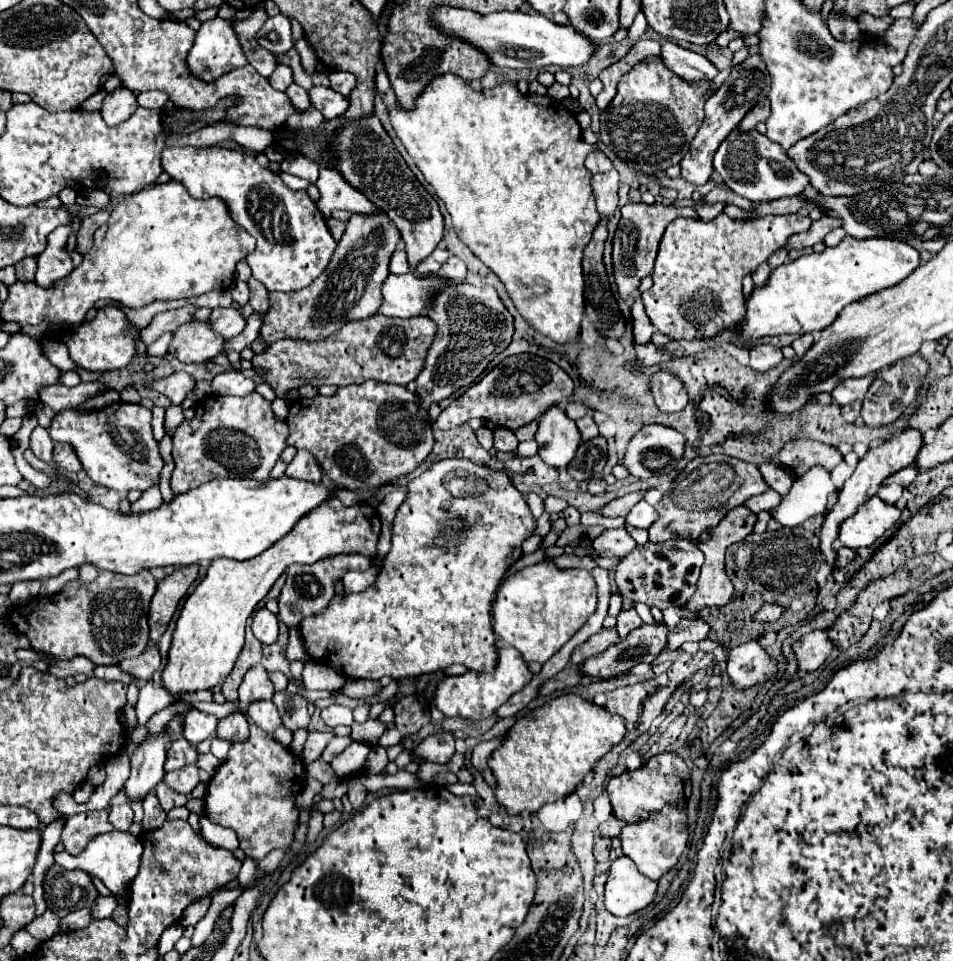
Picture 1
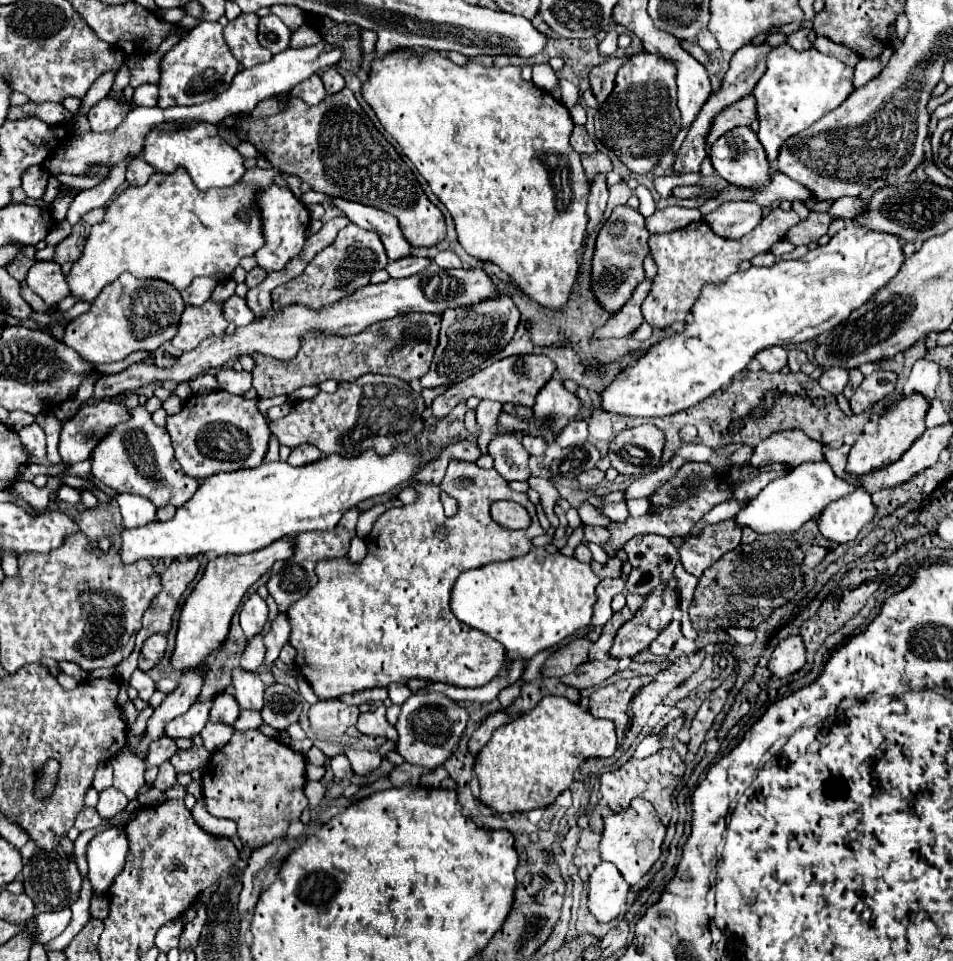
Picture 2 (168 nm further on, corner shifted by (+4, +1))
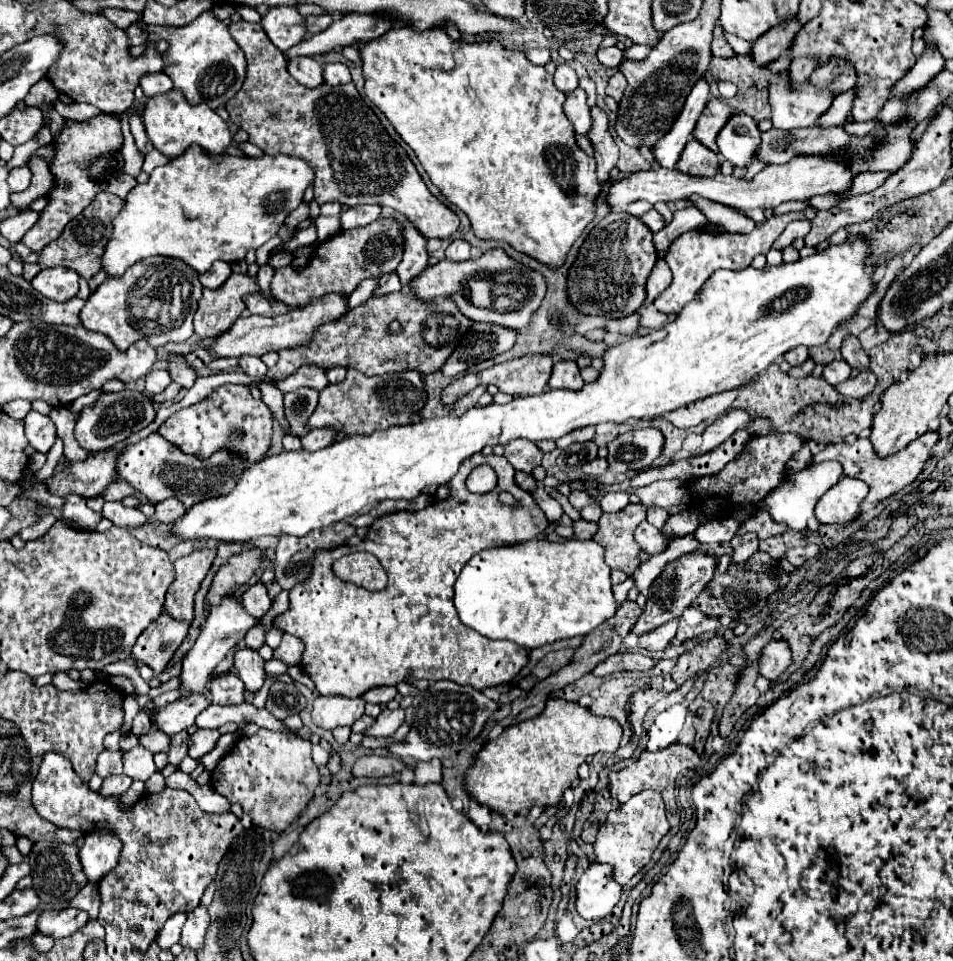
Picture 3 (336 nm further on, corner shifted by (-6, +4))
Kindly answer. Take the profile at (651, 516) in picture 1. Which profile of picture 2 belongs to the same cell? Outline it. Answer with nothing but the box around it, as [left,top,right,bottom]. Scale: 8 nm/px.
[590,496,628,522]

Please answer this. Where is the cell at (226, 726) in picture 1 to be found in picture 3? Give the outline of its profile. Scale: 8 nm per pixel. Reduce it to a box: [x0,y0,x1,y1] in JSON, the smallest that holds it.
[210,673,244,705]

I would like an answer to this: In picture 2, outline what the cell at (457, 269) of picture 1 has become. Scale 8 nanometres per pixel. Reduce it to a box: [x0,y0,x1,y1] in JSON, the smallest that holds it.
[434,250,462,268]

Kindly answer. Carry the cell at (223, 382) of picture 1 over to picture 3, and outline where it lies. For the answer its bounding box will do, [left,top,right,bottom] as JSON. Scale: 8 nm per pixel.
[240,357,268,377]

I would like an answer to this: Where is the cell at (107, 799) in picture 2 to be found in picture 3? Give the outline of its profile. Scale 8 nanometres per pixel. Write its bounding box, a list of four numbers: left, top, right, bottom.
[100,775,132,797]

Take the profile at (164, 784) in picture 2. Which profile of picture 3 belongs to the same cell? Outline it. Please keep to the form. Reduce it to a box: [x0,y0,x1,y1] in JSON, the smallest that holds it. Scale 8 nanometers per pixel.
[168,725,197,767]

